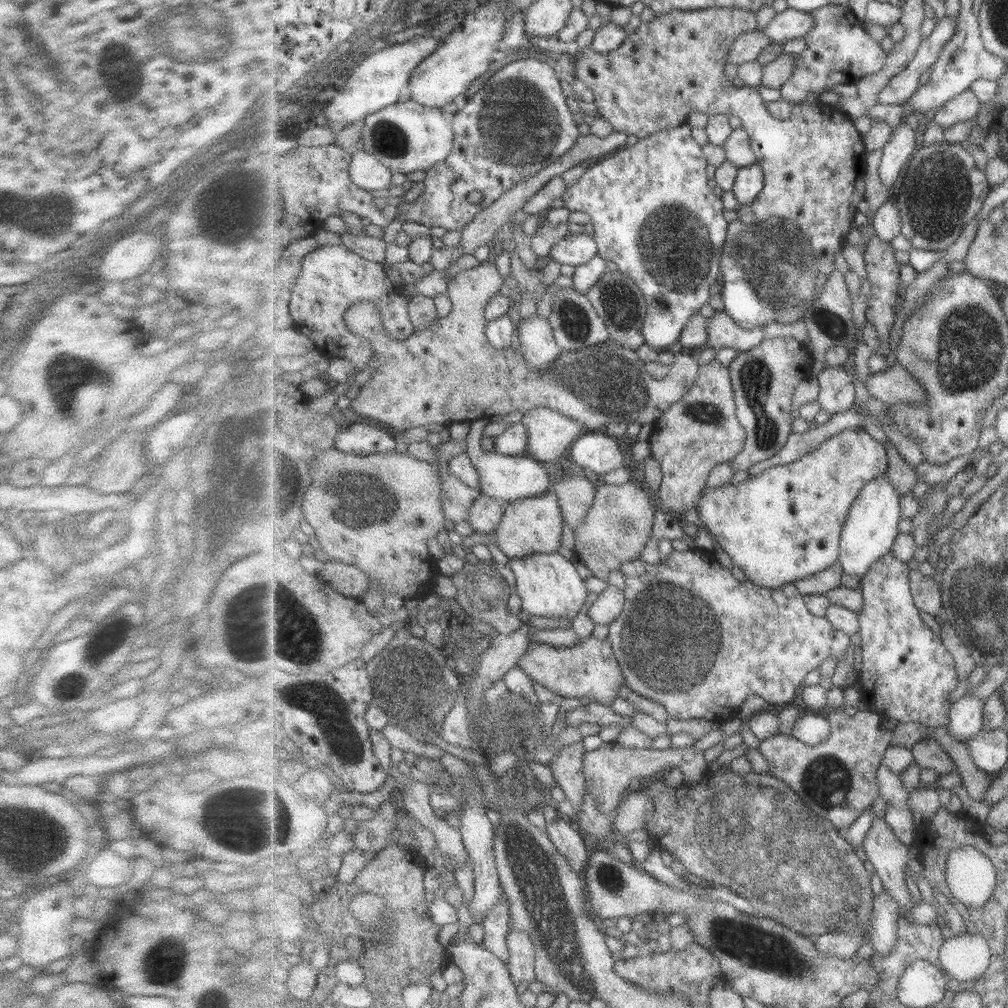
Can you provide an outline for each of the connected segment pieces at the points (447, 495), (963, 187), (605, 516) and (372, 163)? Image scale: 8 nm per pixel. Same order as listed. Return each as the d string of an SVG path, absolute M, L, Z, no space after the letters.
M443 472L441 485L441 502L444 515L451 522L467 522L473 501L481 490L467 486L457 475Z
M931 143L913 155L900 182L896 205L902 218L902 234L912 247L945 252L975 219L984 199L992 192L983 170L975 165L964 143Z
M629 480L623 485L601 485L588 515L574 530L577 558L593 576L607 581L611 572L621 571L626 562L641 558L652 536L658 509L649 490L640 482Z
M363 150L352 155L350 174L352 181L363 190L383 193L389 188L394 172L374 154Z

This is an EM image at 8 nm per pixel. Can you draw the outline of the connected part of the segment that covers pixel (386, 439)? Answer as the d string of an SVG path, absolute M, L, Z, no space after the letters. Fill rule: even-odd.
M355 422L337 433L334 444L341 452L363 456L395 451L397 439L375 426Z

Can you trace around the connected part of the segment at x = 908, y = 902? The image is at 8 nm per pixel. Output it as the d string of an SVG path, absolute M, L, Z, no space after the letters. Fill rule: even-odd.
M885 818L873 820L872 827L864 838L863 847L865 858L870 861L875 872L879 875L879 879L881 879L882 887L884 888L883 892L891 895L905 914L909 910L913 910L916 902L911 898L907 882L905 882L905 869L907 869L909 864L909 847L899 841L899 838L895 836Z

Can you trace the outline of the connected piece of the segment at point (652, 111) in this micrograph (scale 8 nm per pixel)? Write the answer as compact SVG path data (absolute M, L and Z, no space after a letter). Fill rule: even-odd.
M707 8L694 11L673 11L669 14L655 16L652 20L641 22L640 27L628 35L627 40L619 49L603 54L586 48L583 52L578 50L574 60L574 76L590 88L595 96L593 103L597 106L599 116L608 120L615 127L616 132L633 135L638 139L649 138L653 134L661 133L661 130L685 125L687 117L692 112L703 112L703 114L724 114L727 116L737 116L741 121L741 128L747 131L752 142L752 149L758 158L758 163L762 166L765 175L764 189L753 204L740 205L737 210L737 219L729 223L728 240L722 256L722 266L725 269L723 278L723 288L721 298L724 302L724 311L731 315L734 322L739 324L743 330L755 330L764 327L765 324L779 323L792 324L802 322L805 318L805 311L819 298L823 285L828 281L829 275L835 270L835 254L842 252L843 239L853 227L851 220L859 212L857 204L866 200L864 197L866 191L866 156L868 152L863 143L863 136L857 130L855 122L848 117L839 108L823 102L803 102L796 104L789 120L780 119L773 116L768 109L768 103L763 101L761 94L757 92L757 86L743 86L737 88L726 73L728 65L728 56L732 50L733 43L740 37L740 34L755 31L757 28L757 16L755 12L749 12L743 9L719 9Z

